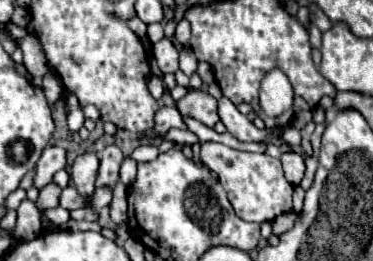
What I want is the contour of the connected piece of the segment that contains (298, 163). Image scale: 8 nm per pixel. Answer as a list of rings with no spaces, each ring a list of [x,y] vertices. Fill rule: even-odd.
[[[283,153],[281,155],[281,163],[283,163],[283,171],[285,171],[285,179],[291,185],[299,185],[305,173],[305,161],[303,155],[299,153]]]

